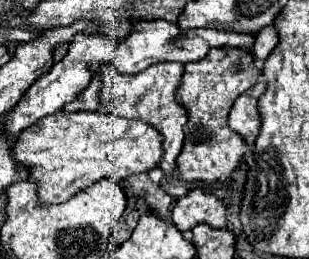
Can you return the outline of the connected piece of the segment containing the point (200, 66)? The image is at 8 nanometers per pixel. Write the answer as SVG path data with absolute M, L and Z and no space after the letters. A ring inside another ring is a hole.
M214 48L204 60L186 64L186 72L182 74L182 82L176 90L176 100L188 112L188 124L184 126L184 148L178 156L178 172L184 182L222 182L240 164L248 146L236 132L226 126L226 118L236 98L254 86L258 74L260 68L256 68L252 56L234 48ZM234 64L242 64L242 70L236 72Z

